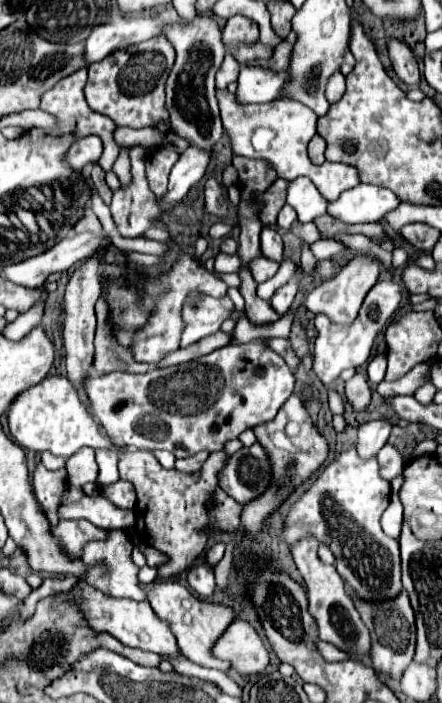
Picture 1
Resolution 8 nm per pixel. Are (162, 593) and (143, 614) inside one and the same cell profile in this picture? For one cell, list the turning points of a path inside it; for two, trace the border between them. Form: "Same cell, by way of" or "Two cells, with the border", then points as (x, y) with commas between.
Two cells, with the border (147, 600), (153, 608), (153, 613), (159, 619), (169, 624), (169, 629), (177, 640), (180, 654)

